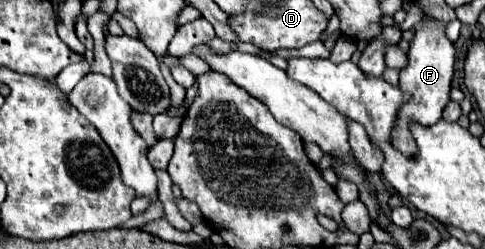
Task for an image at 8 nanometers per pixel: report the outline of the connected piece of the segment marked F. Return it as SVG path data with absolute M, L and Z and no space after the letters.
M421 21L415 25L415 37L411 41L409 49L409 65L399 75L399 89L409 93L411 99L401 105L395 127L391 131L391 145L403 153L405 157L417 155L415 139L409 131L409 123L415 121L419 125L435 125L441 119L443 107L449 103L449 89L451 89L451 77L453 77L453 65L455 65L455 47L445 37L445 25L439 21Z

